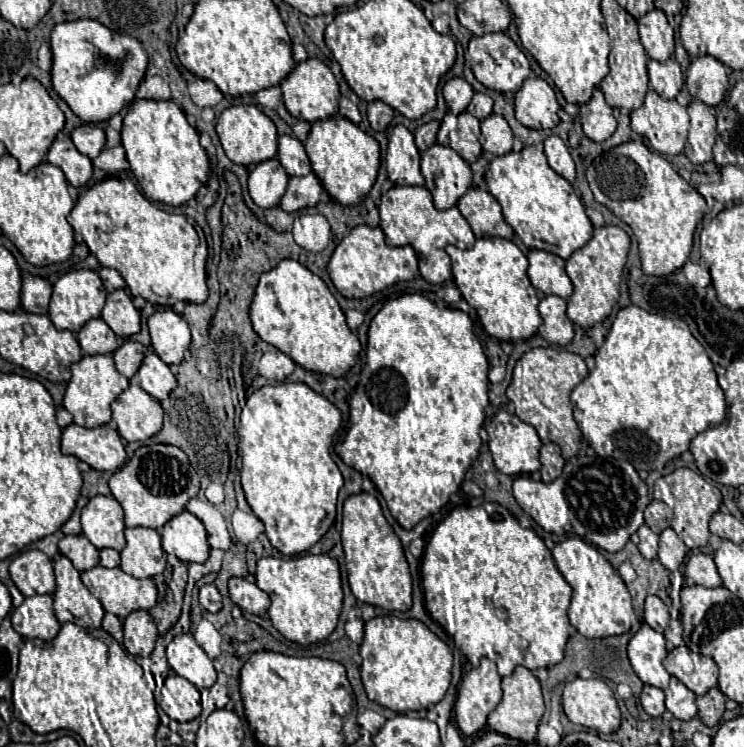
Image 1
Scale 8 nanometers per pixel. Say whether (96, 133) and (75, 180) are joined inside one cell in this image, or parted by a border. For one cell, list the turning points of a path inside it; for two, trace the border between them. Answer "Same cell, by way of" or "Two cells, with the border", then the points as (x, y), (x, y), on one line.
Two cells, with the border (71, 137), (76, 149), (82, 155), (86, 155), (86, 157), (92, 160)

